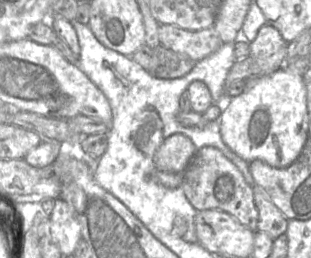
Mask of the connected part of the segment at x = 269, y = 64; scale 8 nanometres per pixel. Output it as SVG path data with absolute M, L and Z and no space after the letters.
M264 25L257 37L250 43L250 57L262 65L265 74L271 74L283 65L288 42L273 26Z

